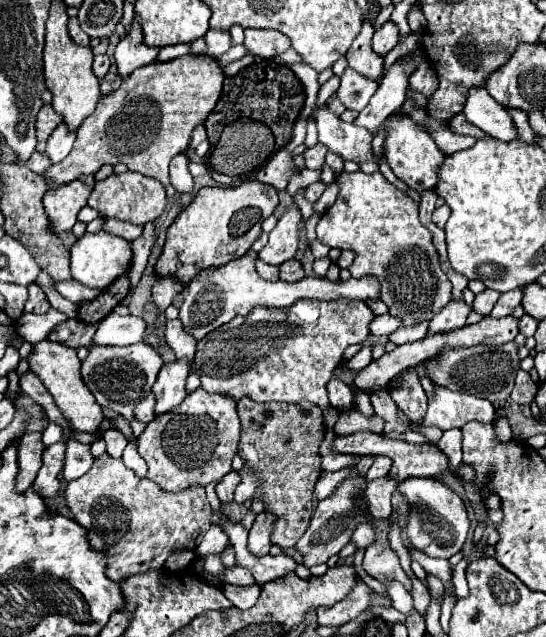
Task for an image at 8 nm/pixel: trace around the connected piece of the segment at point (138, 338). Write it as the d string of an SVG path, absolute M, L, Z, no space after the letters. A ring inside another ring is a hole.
M111 312L93 336L95 344L103 346L127 346L143 342L147 322L141 316L119 316Z

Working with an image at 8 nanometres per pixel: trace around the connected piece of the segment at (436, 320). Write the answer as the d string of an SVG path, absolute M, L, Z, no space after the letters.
M463 298L461 300L451 300L447 306L443 306L443 310L439 314L436 314L429 321L427 335L461 328L465 324L469 312L471 312L471 306Z

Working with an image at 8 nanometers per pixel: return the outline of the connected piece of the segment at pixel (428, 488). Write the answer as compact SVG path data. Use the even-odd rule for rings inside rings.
M407 478L397 484L397 492L407 498L409 514L405 518L407 540L431 558L451 558L467 538L469 518L463 500L447 484L437 478Z

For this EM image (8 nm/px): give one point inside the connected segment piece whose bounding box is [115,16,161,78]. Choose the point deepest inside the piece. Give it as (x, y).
(130, 54)

